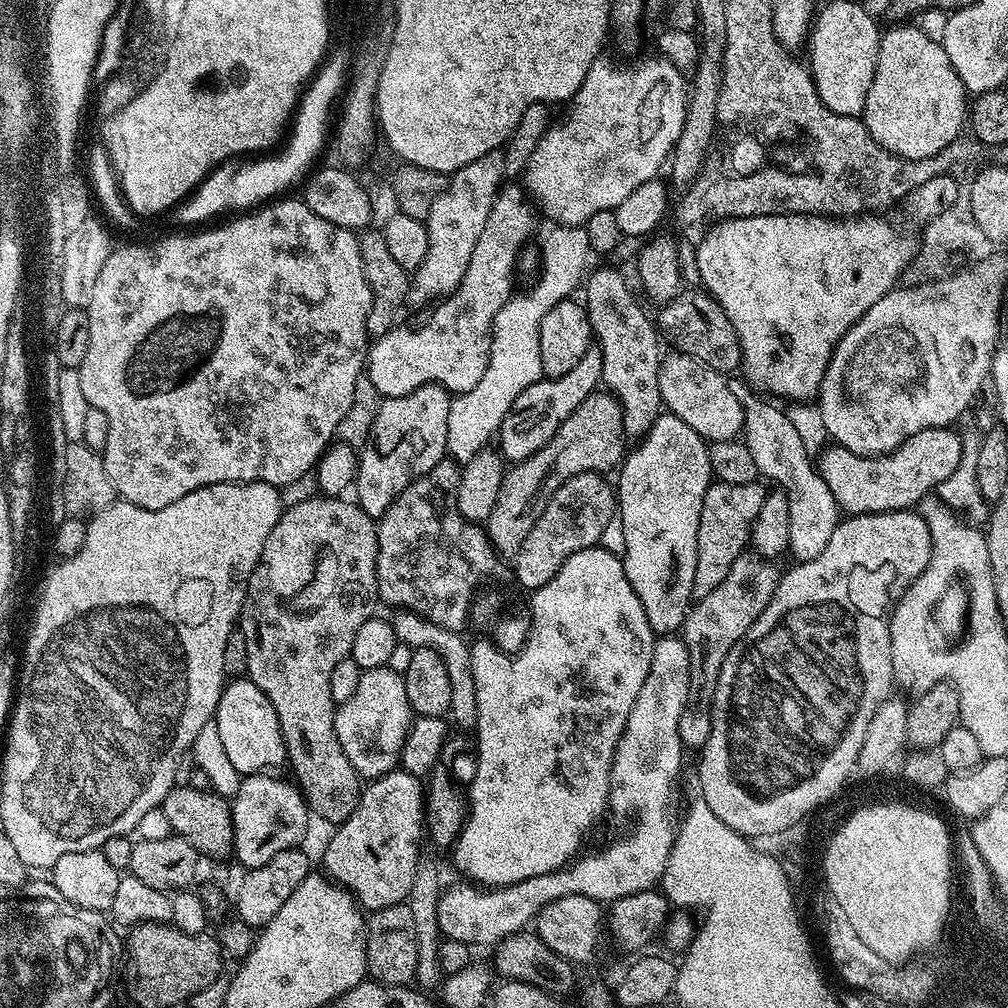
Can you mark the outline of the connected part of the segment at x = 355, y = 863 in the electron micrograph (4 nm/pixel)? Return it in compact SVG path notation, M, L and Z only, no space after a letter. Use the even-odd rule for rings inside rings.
M393 770L377 780L371 781L361 791L356 808L335 829L324 848L324 868L331 879L341 888L347 888L356 897L356 903L369 913L382 910L386 906L405 903L408 891L414 882L416 862L421 859L420 836L426 832L426 788L421 777L411 776L403 770Z

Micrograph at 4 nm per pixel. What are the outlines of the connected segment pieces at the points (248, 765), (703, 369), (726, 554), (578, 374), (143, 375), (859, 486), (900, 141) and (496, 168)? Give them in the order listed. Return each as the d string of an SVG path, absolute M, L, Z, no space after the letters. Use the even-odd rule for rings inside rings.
M247 678L229 679L220 692L214 719L222 738L222 747L226 749L234 770L242 774L260 774L275 769L272 768L275 764L285 763L286 749L284 735L280 733L278 714L270 698L258 690L254 681Z
M672 354L665 357L659 372L660 399L667 411L682 418L705 441L737 439L744 427L744 407L741 399L731 392L725 375L687 354Z
M713 482L708 486L708 493L700 511L698 522L698 566L694 566L693 601L706 598L710 590L715 590L722 578L730 574L730 566L739 556L745 555L752 535L752 523L762 510L766 495L763 483L755 484L722 484Z
M590 350L584 355L582 362L578 362L578 366L574 366L574 370L570 370L570 374L541 378L534 386L522 390L522 394L518 394L518 398L514 398L514 406L510 406L506 418L502 418L500 423L498 451L501 457L505 461L515 462L530 458L530 454L542 450L542 446L546 446L546 442L550 442L550 438L556 433L560 423L591 392L597 391L598 385L601 383L601 374L602 358L595 351Z
M277 199L275 202L265 203L247 214L240 214L237 220L232 220L229 224L224 224L221 228L212 228L209 232L200 232L197 236L172 236L169 240L164 240L161 244L152 244L149 248L120 248L112 250L106 258L105 265L102 266L101 273L98 274L97 281L88 293L86 311L90 322L90 342L86 350L86 358L80 363L79 374L82 382L82 394L86 394L86 402L90 408L102 410L108 416L109 437L102 449L106 474L110 474L110 482L114 482L117 497L121 501L133 504L146 510L162 510L162 506L170 506L170 502L178 502L186 494L190 494L199 488L205 488L211 484L252 484L257 480L263 484L274 484L283 486L293 484L296 480L301 480L303 476L309 475L317 467L318 461L333 443L338 422L346 418L346 410L350 410L350 398L354 398L354 382L365 371L368 350L370 347L370 337L366 330L366 318L370 314L372 305L372 291L366 282L366 274L362 266L362 254L358 250L358 236L351 228L334 226L334 222L326 222L326 218L318 218L314 210L310 210L304 205L303 199L284 200Z
M951 427L918 430L918 434L906 438L895 450L886 452L882 456L859 456L846 450L840 444L833 443L820 452L818 471L845 513L903 512L919 505L929 494L935 493L937 486L946 482L946 478L950 478L954 470L958 470L958 462L964 453L964 446L961 437L955 436L952 431Z
M892 28L880 38L880 49L870 90L866 94L863 121L866 130L886 150L902 160L921 160L946 150L950 142L960 139L966 128L966 113L970 104L966 99L962 78L954 70L943 43L927 36L920 28Z
M500 150L487 152L482 154L482 158L462 166L451 173L444 192L434 198L434 206L430 206L426 217L430 246L410 280L410 296L413 301L428 300L431 296L443 298L462 282L466 266L470 266L470 254L474 254L478 234L482 234L482 226L486 226L486 218L492 203L496 201L496 193L500 191L505 179L503 156Z

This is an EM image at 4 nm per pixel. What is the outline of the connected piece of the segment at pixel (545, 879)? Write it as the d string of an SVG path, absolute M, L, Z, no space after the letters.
M676 634L661 635L654 646L646 682L642 682L642 690L638 690L638 702L634 702L630 710L630 718L626 722L624 733L612 759L610 800L626 815L632 816L633 824L628 836L620 836L617 840L610 841L605 848L600 848L589 856L581 855L554 872L531 876L517 884L496 886L491 890L473 886L468 882L460 882L464 884L458 885L457 888L445 887L440 894L436 917L441 933L447 939L457 940L469 946L477 946L476 944L495 946L510 934L527 929L535 921L538 913L558 898L585 896L591 900L611 902L618 898L626 898L630 894L655 889L663 881L666 862L672 853L672 844L676 841L678 831L678 812L676 816L674 808L676 783L680 780L680 752L682 753L682 745L678 738L678 718L682 718L689 686L690 654L683 639Z

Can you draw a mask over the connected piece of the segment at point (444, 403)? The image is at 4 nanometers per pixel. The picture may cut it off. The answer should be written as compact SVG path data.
M423 384L410 394L389 395L381 399L378 418L370 442L358 452L356 478L354 481L355 503L367 516L378 518L394 502L394 498L419 476L445 459L448 443L446 426L450 418L453 397L441 384Z

